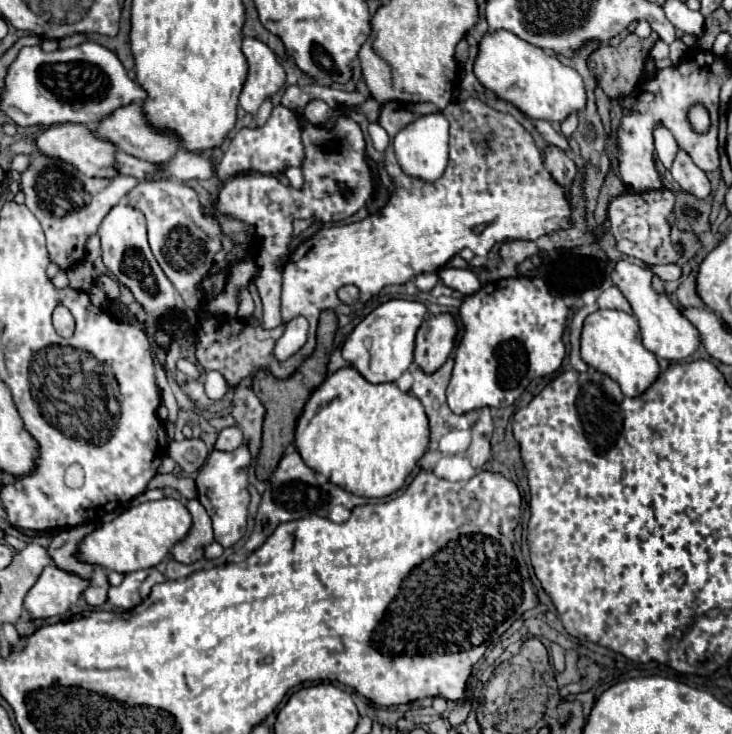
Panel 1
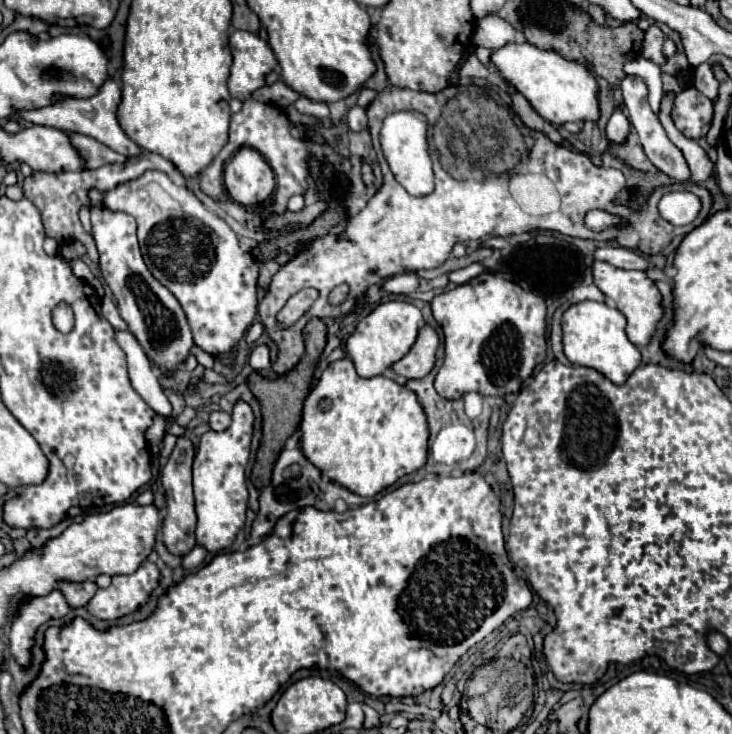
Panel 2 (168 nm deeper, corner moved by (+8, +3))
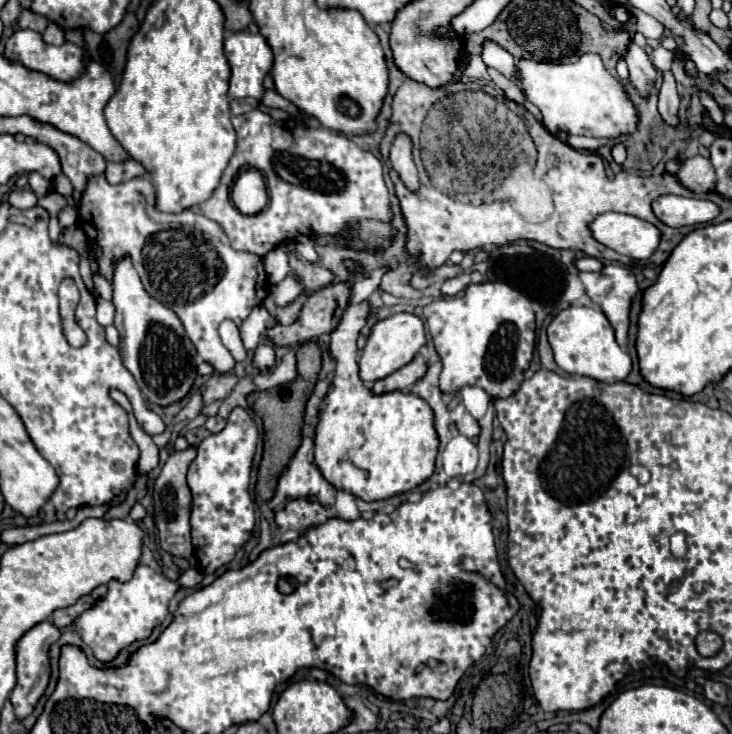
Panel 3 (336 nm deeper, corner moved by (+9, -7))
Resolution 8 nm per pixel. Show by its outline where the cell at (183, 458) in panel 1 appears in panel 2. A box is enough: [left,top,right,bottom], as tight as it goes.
[161,436,197,556]

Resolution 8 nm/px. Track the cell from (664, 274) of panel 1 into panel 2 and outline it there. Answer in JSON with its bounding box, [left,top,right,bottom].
[595,246,653,270]

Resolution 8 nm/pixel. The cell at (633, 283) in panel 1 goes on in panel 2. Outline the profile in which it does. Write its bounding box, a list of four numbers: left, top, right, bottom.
[591,262,665,346]

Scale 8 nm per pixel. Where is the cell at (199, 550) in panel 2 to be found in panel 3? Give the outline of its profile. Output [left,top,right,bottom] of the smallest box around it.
[74,566,203,662]

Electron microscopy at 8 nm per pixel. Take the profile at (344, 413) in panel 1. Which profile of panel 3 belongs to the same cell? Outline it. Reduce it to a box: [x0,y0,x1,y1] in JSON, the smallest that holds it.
[314,302,440,502]

